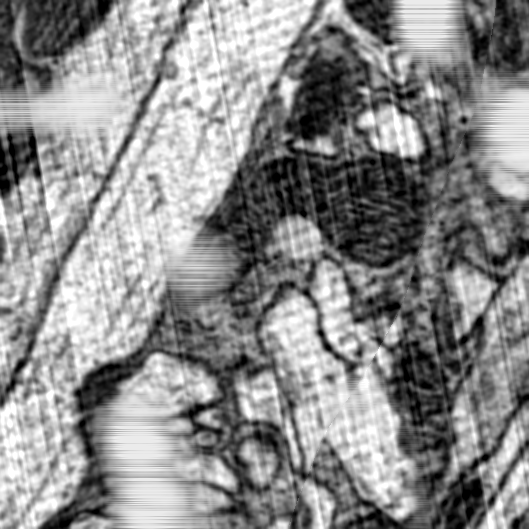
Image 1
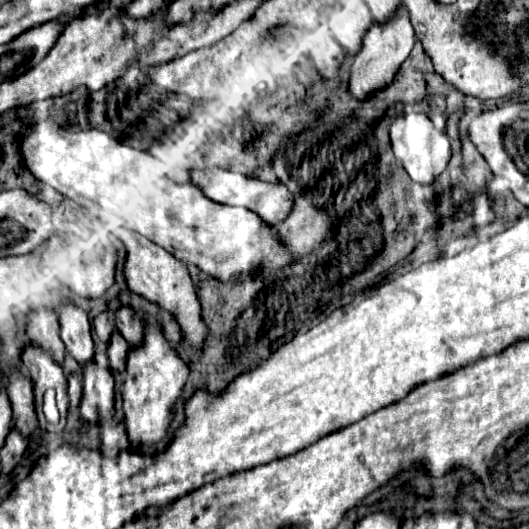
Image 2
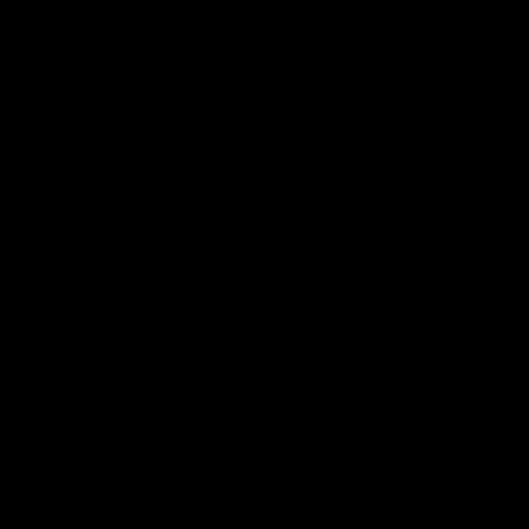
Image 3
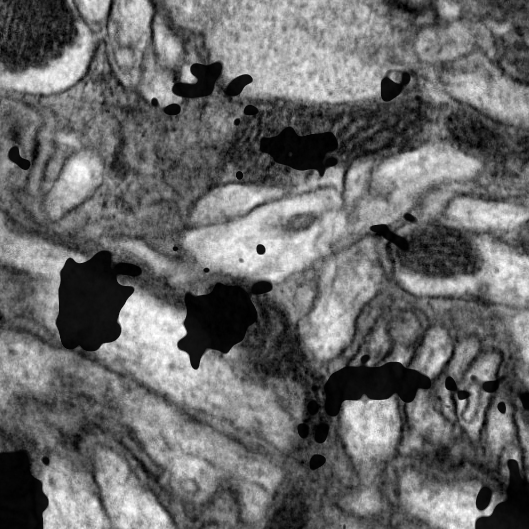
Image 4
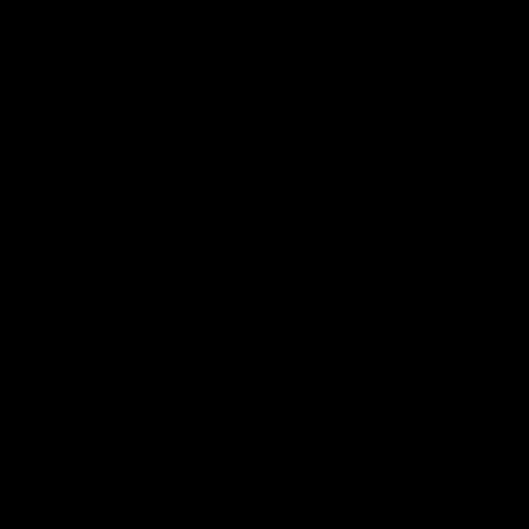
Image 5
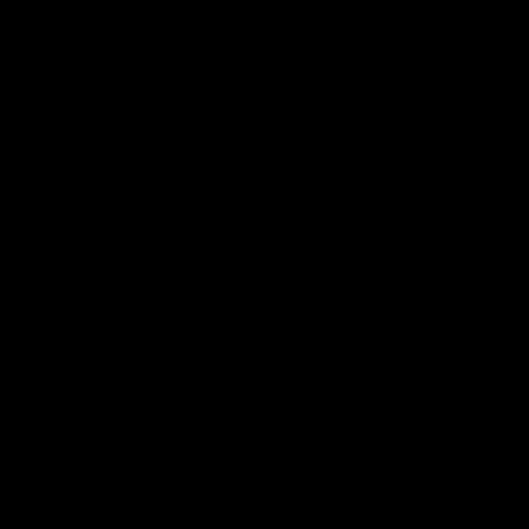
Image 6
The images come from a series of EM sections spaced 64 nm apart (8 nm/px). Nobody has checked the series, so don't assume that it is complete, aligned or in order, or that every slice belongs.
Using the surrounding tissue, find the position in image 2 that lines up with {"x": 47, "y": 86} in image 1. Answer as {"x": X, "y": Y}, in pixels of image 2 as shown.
{"x": 453, "y": 482}

